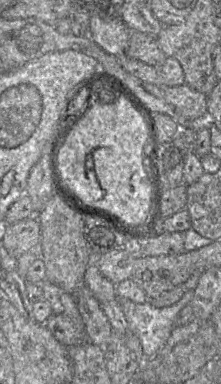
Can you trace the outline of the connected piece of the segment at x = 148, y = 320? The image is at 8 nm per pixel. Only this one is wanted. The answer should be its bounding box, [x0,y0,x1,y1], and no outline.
[127,290,194,359]

